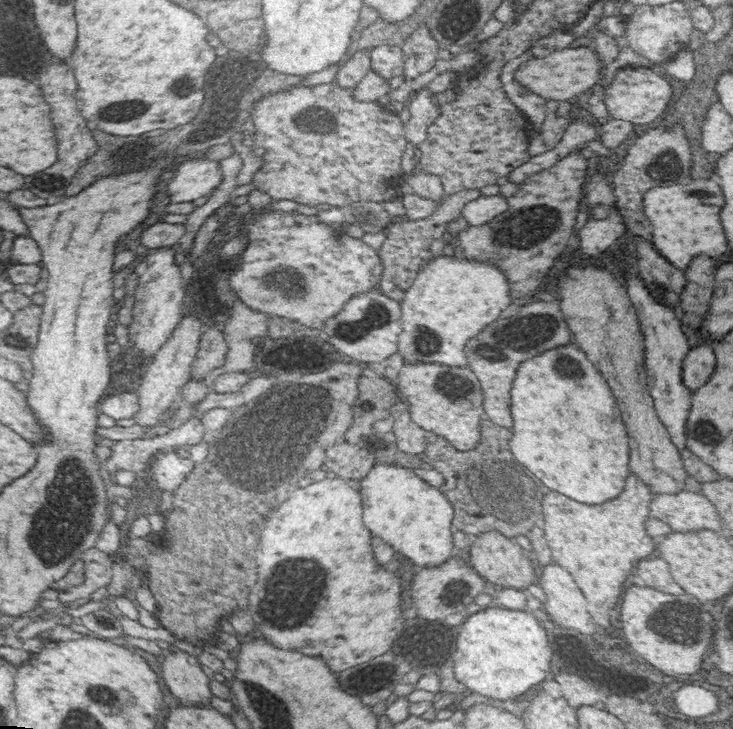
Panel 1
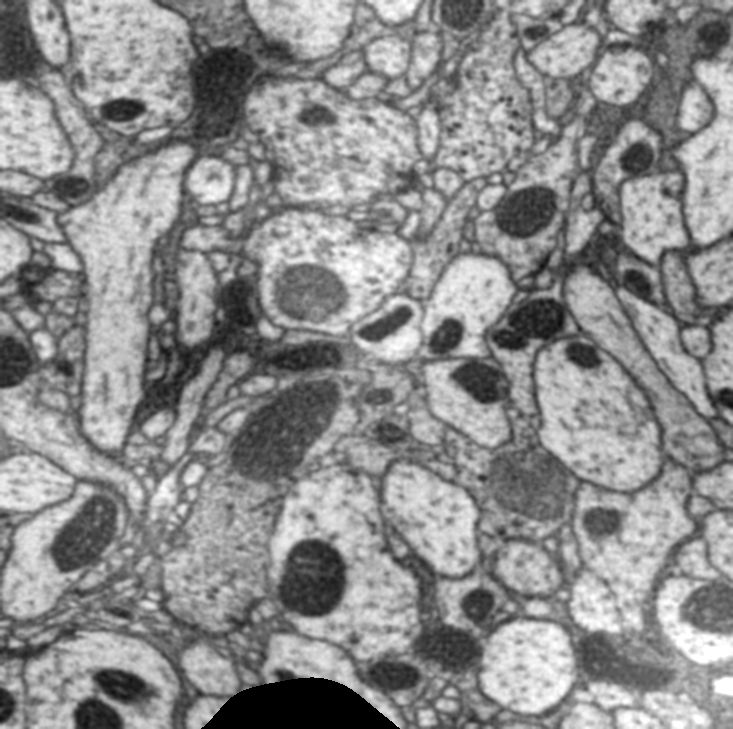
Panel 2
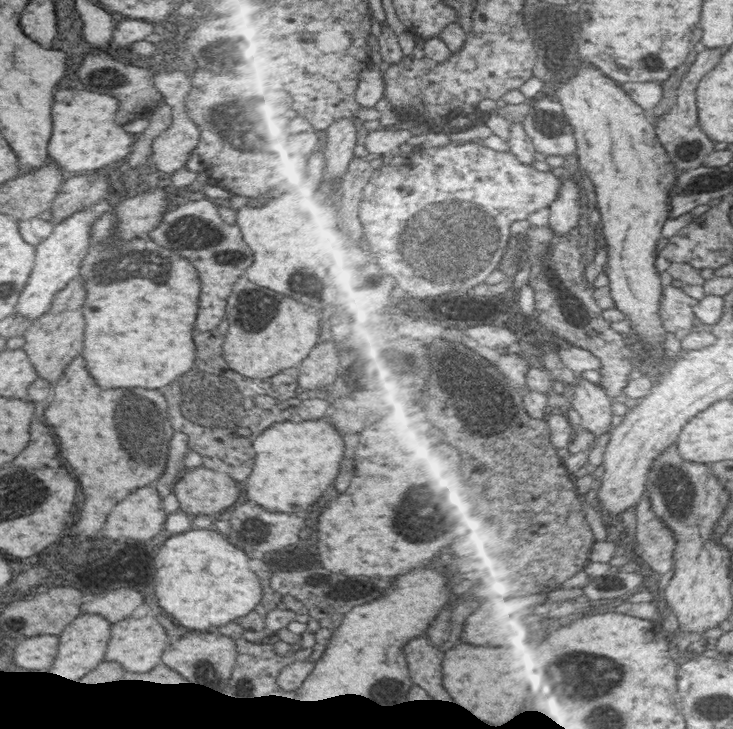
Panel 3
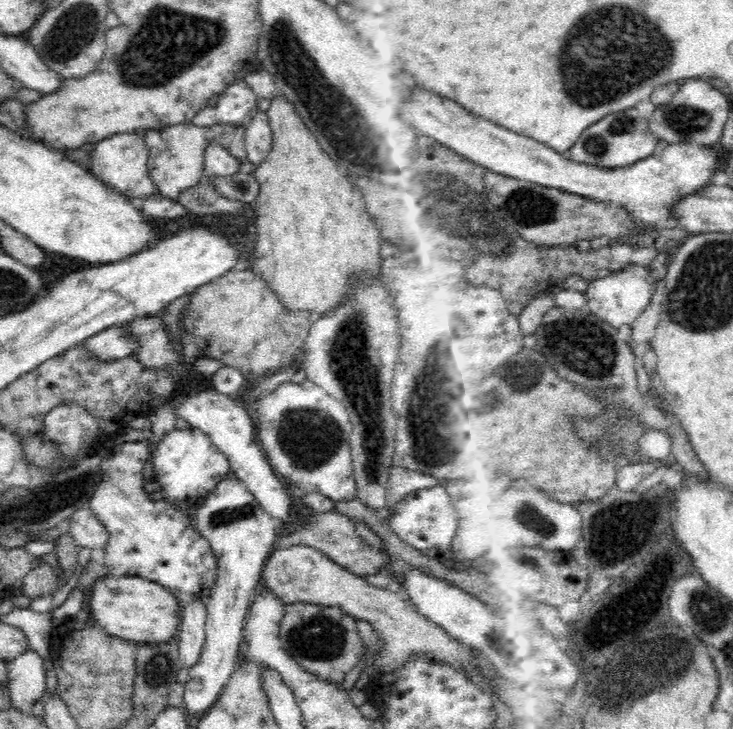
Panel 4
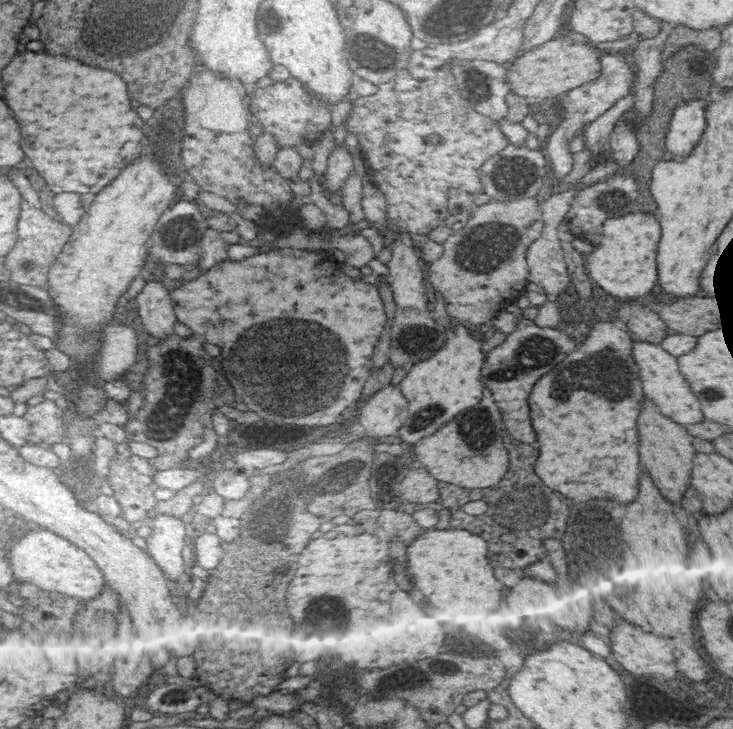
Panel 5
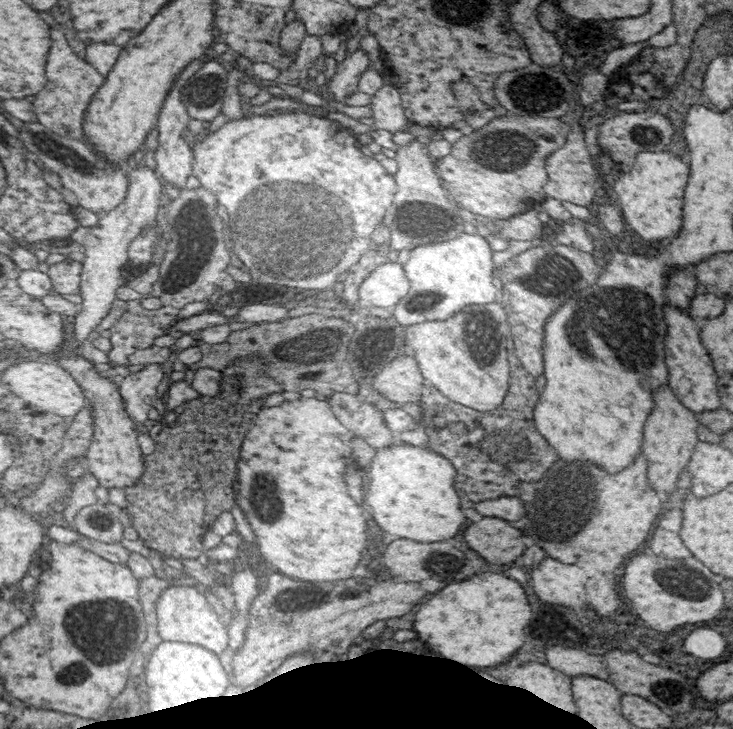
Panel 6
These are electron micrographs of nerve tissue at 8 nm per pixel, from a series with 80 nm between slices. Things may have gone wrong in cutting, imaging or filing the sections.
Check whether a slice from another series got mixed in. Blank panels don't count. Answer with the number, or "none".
4

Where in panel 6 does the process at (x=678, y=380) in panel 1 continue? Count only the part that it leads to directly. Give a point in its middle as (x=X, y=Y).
(x=692, y=378)

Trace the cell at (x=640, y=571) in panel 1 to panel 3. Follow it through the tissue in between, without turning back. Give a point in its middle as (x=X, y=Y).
(x=41, y=448)

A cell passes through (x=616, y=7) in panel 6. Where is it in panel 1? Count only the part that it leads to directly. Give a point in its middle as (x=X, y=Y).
(x=567, y=73)

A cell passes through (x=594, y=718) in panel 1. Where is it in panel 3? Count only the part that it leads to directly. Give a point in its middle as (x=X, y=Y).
(x=81, y=646)

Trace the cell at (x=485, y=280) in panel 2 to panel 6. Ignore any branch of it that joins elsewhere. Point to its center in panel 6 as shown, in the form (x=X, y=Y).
(x=444, y=277)

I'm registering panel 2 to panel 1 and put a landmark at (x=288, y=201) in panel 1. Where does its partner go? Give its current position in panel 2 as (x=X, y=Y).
(x=304, y=207)

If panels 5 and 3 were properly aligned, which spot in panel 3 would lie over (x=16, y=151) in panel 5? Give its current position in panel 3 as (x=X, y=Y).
(x=705, y=39)

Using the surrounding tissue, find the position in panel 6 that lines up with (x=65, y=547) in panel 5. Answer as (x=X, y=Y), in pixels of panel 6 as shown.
(x=52, y=371)

